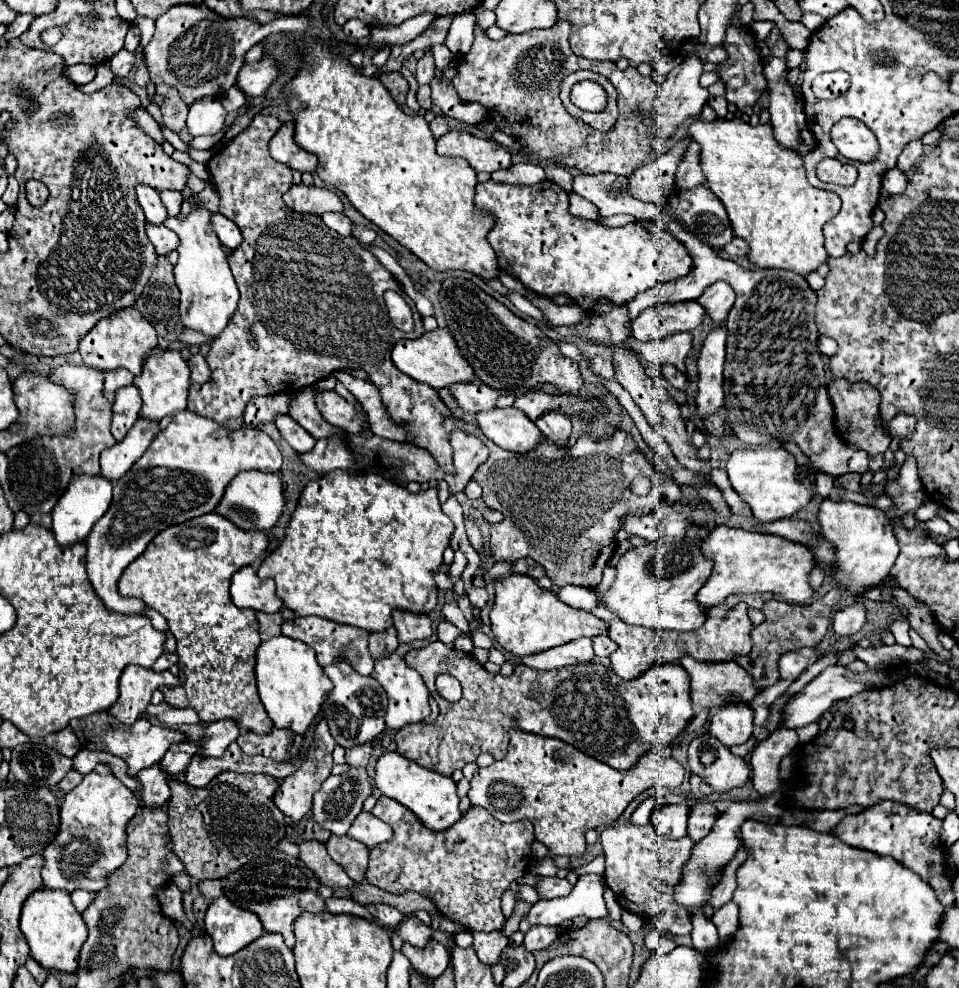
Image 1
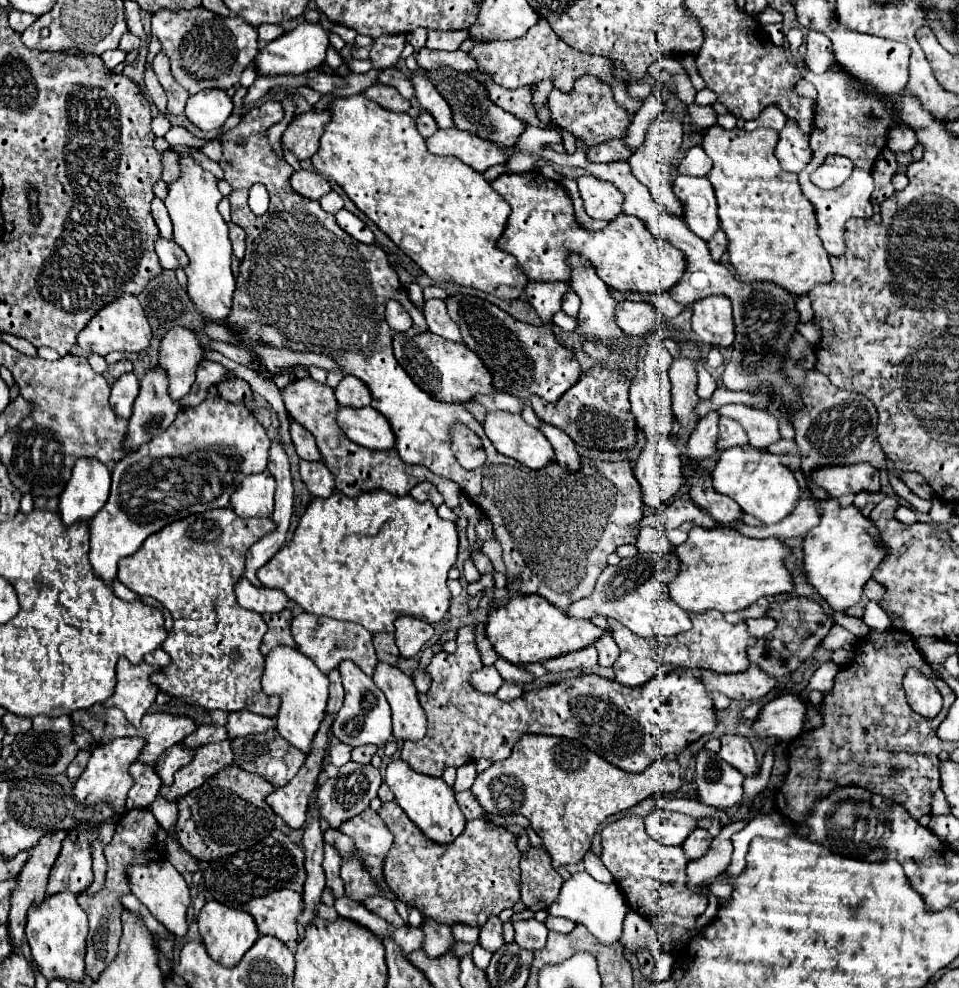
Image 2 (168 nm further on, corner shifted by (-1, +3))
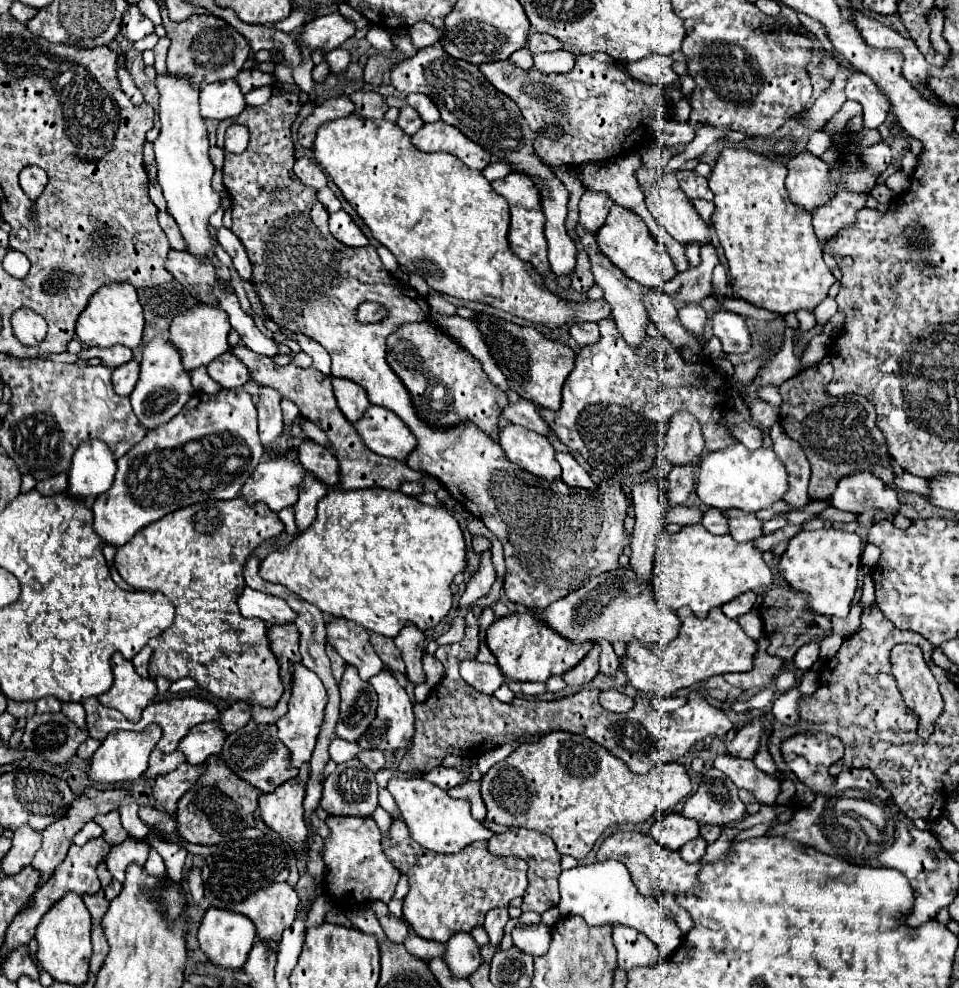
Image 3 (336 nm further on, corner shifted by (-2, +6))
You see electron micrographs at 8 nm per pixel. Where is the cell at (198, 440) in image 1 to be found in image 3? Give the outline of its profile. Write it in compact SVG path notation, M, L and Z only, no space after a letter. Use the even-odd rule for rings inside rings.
M223 388L219 394L197 392L183 406L177 418L169 420L167 424L161 424L155 430L149 430L147 436L137 446L133 446L121 460L117 460L117 474L113 486L105 494L101 494L101 498L97 498L93 504L95 516L93 530L103 540L103 544L119 548L125 546L125 542L129 542L139 530L175 510L207 500L237 498L241 486L255 470L263 454L265 450L257 430L257 408L243 388L237 390Z

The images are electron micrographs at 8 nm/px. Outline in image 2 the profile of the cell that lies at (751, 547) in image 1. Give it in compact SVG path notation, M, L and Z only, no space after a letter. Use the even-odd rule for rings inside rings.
M724 527L692 529L688 533L688 541L674 547L674 553L680 561L680 571L668 583L670 599L686 611L740 611L760 597L774 597L780 593L790 593L794 589L792 577L782 565L784 557L792 551L776 537L752 539Z

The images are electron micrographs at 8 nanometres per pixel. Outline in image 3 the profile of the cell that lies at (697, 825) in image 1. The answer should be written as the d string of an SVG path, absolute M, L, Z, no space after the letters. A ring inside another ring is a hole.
M697 836L697 838L693 838L693 842L687 842L687 844L685 844L685 846L679 850L679 854L681 854L681 858L683 858L685 862L695 864L695 862L699 862L699 860L703 858L705 848L707 848L705 838Z

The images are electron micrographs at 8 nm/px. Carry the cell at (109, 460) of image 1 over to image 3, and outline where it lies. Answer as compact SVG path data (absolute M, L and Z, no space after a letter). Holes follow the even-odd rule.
M153 338L143 350L141 376L131 394L131 406L133 406L133 412L139 418L141 426L151 430L151 428L157 428L157 426L169 422L175 414L181 412L181 408L185 406L185 402L189 402L191 396L193 396L191 378L189 378L189 374L185 374L177 350L173 348L171 342L167 342L163 338Z

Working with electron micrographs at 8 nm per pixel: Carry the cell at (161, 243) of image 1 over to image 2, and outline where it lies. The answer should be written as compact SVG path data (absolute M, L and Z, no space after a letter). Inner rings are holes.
M162 237L156 241L156 255L158 261L164 269L176 271L176 269L184 269L188 265L188 257L186 253L176 245L176 241L164 241Z

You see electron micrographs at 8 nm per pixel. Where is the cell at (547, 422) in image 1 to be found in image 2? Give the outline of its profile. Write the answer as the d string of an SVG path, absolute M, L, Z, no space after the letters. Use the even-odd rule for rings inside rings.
M542 425L540 431L546 435L546 439L550 441L550 445L554 447L556 451L556 463L562 465L564 469L568 469L570 473L576 473L580 471L580 455L576 451L576 445L574 441L566 435L566 433L560 433L560 429L552 427L552 425Z

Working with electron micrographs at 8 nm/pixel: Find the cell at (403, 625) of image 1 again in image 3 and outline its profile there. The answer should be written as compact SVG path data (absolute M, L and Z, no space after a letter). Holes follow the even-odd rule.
M405 626L395 638L395 646L401 650L401 658L407 664L407 678L413 684L425 682L425 674L421 668L421 658L425 650L425 632L417 630L417 626Z

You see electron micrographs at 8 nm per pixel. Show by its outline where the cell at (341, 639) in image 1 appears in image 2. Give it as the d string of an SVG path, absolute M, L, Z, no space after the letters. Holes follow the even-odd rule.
M300 613L292 621L292 637L296 637L298 649L304 655L308 655L318 665L318 669L324 671L324 673L332 671L334 667L338 667L346 659L354 661L370 677L376 669L378 659L376 659L376 653L374 653L374 647L372 647L372 633L368 633L364 627L360 627L356 623L338 621L338 619L324 617L324 615Z

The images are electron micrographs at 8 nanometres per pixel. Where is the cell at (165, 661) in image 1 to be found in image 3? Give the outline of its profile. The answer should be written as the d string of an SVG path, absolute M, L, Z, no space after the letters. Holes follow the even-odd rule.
M145 646L135 658L133 658L133 664L135 664L135 670L143 676L143 678L147 678L149 674L149 660L151 660L151 656L153 656L153 648L151 646Z

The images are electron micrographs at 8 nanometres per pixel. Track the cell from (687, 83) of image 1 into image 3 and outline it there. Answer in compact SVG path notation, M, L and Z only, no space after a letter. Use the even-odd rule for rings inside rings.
M641 164L637 168L637 174L635 174L643 194L645 194L645 202L651 210L651 214L665 226L665 230L679 242L693 242L697 240L699 244L703 242L709 242L711 234L709 234L709 226L701 220L701 216L697 214L695 206L687 200L685 192L681 190L677 178L675 178L675 172L663 172L663 170L655 170L655 168L649 168L647 164Z

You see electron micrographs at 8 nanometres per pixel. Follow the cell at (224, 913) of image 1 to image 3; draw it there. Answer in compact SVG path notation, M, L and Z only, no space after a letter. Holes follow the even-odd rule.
M207 908L201 920L197 938L199 938L201 950L213 964L223 966L223 968L241 968L255 942L255 930L253 930L253 922L249 922L249 918L245 918L243 914L219 910L219 908Z

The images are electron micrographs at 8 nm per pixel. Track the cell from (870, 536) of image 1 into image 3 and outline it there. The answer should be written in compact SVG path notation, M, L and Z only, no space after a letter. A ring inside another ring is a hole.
M821 528L815 532L801 530L791 538L787 552L781 556L779 570L783 578L801 592L811 596L809 608L823 616L839 616L845 618L851 608L851 600L857 590L857 574L859 574L859 556L863 550L863 542L859 534L835 528Z

